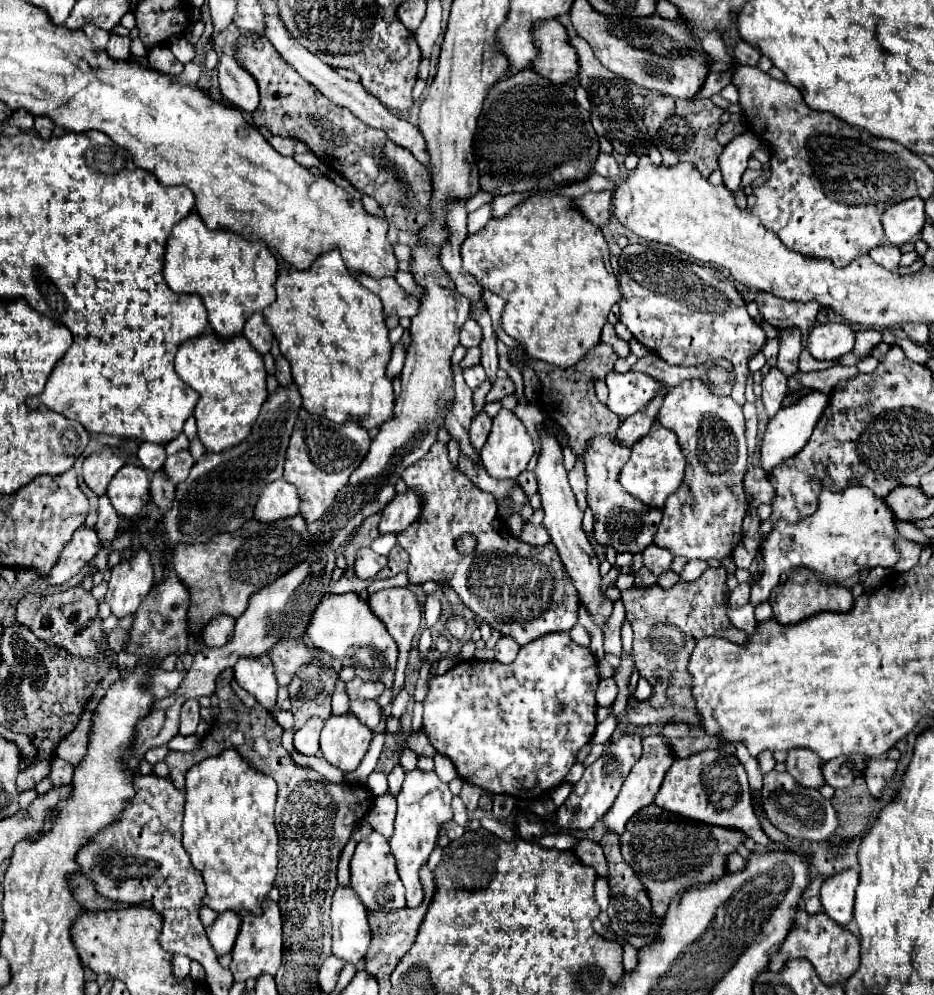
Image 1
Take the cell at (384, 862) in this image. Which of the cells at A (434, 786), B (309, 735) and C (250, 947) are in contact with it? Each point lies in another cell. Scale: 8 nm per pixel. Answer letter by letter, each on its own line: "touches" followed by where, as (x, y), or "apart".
A: touches (397, 872)
B: apart
C: apart

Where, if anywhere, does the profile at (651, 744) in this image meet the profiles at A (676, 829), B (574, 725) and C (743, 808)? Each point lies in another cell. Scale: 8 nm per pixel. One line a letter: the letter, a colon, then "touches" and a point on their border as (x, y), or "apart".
A: touches (632, 816)
B: apart
C: touches (662, 781)

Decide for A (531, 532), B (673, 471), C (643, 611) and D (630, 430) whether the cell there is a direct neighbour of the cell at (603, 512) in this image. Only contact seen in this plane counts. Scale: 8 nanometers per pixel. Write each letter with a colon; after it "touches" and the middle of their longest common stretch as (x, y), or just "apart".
A: apart
B: touches (628, 492)
C: apart
D: touches (620, 442)

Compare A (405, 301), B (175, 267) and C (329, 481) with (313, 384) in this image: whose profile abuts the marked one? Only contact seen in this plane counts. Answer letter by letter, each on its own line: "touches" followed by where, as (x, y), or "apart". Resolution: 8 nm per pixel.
A: touches (371, 292)
B: touches (274, 291)
C: touches (336, 422)

